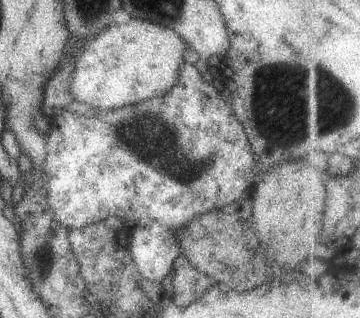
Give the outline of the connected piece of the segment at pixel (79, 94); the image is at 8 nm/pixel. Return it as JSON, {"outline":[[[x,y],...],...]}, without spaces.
{"outline":[[[130,18],[124,24],[112,24],[93,39],[86,41],[75,57],[69,83],[73,100],[91,108],[110,110],[141,103],[171,91],[183,65],[185,41],[159,23]]]}

